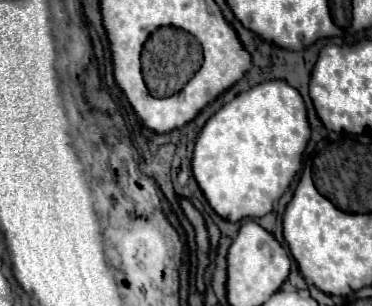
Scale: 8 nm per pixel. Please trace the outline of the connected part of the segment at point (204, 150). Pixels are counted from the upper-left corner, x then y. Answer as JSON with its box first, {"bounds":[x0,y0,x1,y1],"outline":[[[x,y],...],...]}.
{"bounds":[192,80,310,222],"outline":[[[268,80],[232,98],[206,122],[194,146],[192,156],[194,178],[202,188],[208,204],[222,218],[228,218],[230,222],[240,222],[244,218],[260,218],[268,214],[278,202],[278,198],[288,190],[292,178],[300,170],[302,152],[308,140],[310,140],[310,124],[306,104],[300,92],[286,80]]]}

